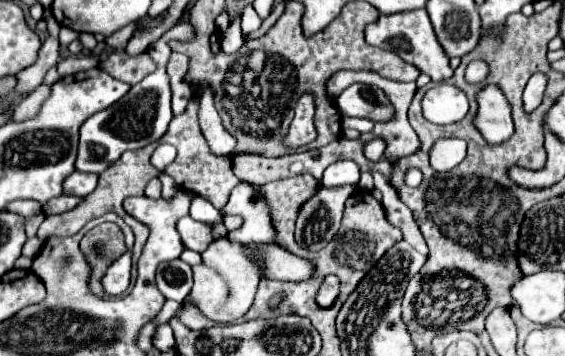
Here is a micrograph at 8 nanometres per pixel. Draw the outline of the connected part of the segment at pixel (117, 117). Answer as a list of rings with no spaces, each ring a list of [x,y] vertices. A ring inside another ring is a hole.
[[[158,66],[158,70],[150,76],[146,76],[140,84],[134,84],[122,100],[118,100],[114,106],[90,116],[82,128],[80,128],[80,148],[78,148],[78,160],[76,170],[80,172],[104,172],[112,162],[116,162],[124,154],[124,146],[130,140],[158,140],[172,120],[172,90],[170,90],[170,78],[166,74],[166,68]]]

